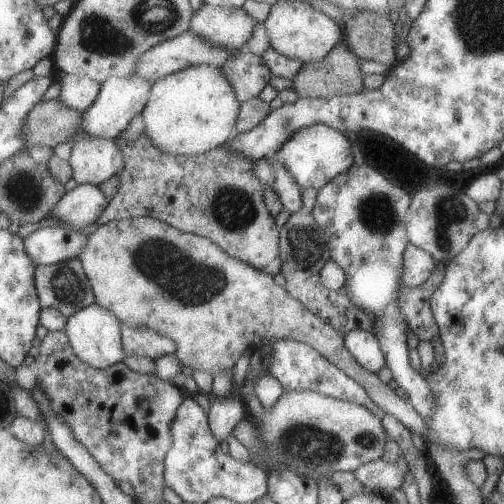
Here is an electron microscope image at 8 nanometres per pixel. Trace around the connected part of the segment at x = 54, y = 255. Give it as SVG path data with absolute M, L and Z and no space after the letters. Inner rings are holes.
M38 228L24 238L23 246L34 265L52 265L77 259L86 245L87 236L69 228Z

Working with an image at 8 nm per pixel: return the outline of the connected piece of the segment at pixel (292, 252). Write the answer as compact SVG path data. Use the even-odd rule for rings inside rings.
M305 207L293 213L288 222L279 228L281 274L286 278L285 290L309 312L318 316L342 336L355 329L374 333L374 318L348 299L345 286L337 291L330 291L321 284L319 273L326 262L331 260L325 238L326 236L315 226L311 212Z

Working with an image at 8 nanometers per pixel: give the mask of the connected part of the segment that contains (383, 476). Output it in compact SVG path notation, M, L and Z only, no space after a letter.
M400 455L395 463L374 460L360 466L354 475L364 486L368 486L372 492L384 490L386 494L400 489L403 484L405 474L410 471L408 462Z

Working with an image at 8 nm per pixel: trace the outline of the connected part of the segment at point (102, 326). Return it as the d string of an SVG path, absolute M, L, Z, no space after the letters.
M98 304L79 309L66 320L63 331L74 355L96 369L106 369L126 358L121 344L121 321Z

